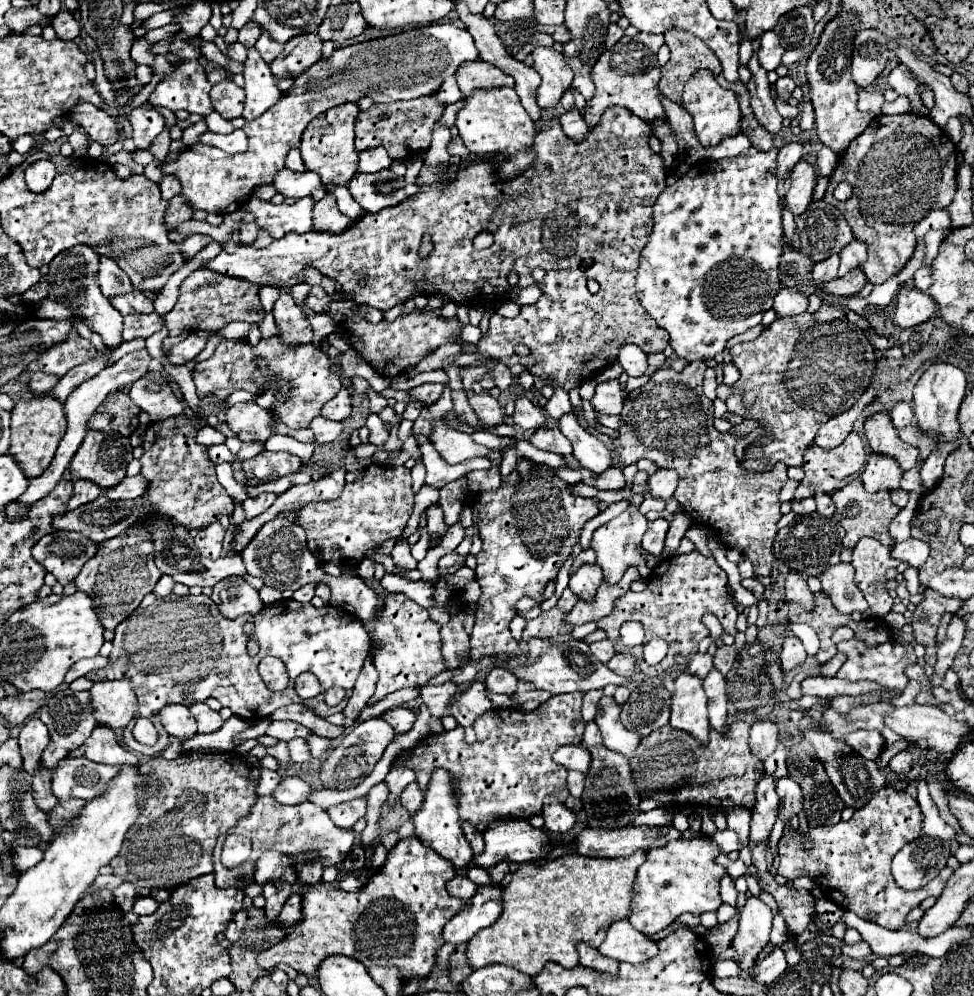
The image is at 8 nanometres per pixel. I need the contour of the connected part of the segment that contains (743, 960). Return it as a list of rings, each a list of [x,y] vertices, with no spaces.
[[[755,895],[747,897],[745,907],[739,913],[739,931],[733,939],[733,947],[737,951],[735,961],[743,969],[753,967],[755,957],[763,951],[763,947],[769,943],[769,931],[771,931],[771,909]]]

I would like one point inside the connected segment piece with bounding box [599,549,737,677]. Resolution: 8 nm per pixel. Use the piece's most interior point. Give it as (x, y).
(678, 592)

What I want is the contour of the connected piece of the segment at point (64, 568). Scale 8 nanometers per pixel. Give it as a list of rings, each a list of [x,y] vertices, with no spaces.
[[[53,531],[33,545],[35,561],[53,573],[61,585],[73,581],[83,563],[93,557],[95,551],[97,543],[77,531]]]

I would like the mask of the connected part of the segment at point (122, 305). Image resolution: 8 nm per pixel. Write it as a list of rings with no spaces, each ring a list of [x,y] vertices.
[[[133,291],[133,293],[125,293],[121,297],[113,297],[111,305],[121,313],[121,315],[131,315],[131,313],[149,313],[153,311],[153,303],[151,299],[145,297],[145,293],[141,291]]]

